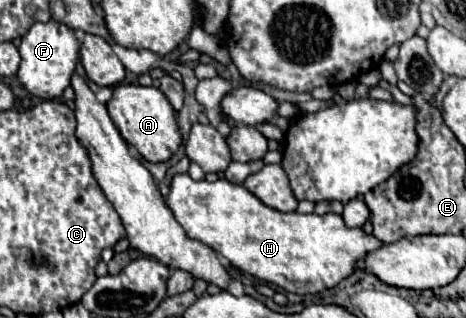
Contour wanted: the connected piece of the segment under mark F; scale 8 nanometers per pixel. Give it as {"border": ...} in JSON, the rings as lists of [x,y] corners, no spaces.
{"border":[[[36,22],[20,40],[18,52],[22,56],[20,68],[16,72],[20,84],[36,98],[40,100],[58,100],[66,86],[70,86],[70,76],[76,68],[78,60],[78,42],[74,38],[74,32],[60,24],[60,22]]]}

